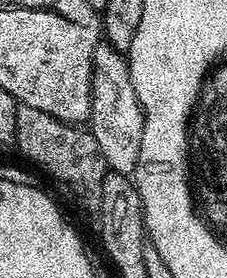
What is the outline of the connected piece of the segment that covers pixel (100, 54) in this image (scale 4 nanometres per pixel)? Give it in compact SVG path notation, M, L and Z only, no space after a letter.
M107 42L96 47L92 67L92 114L90 131L102 150L105 165L111 171L131 177L136 171L138 146L142 146L144 112L130 82L130 70L125 53L114 50Z

